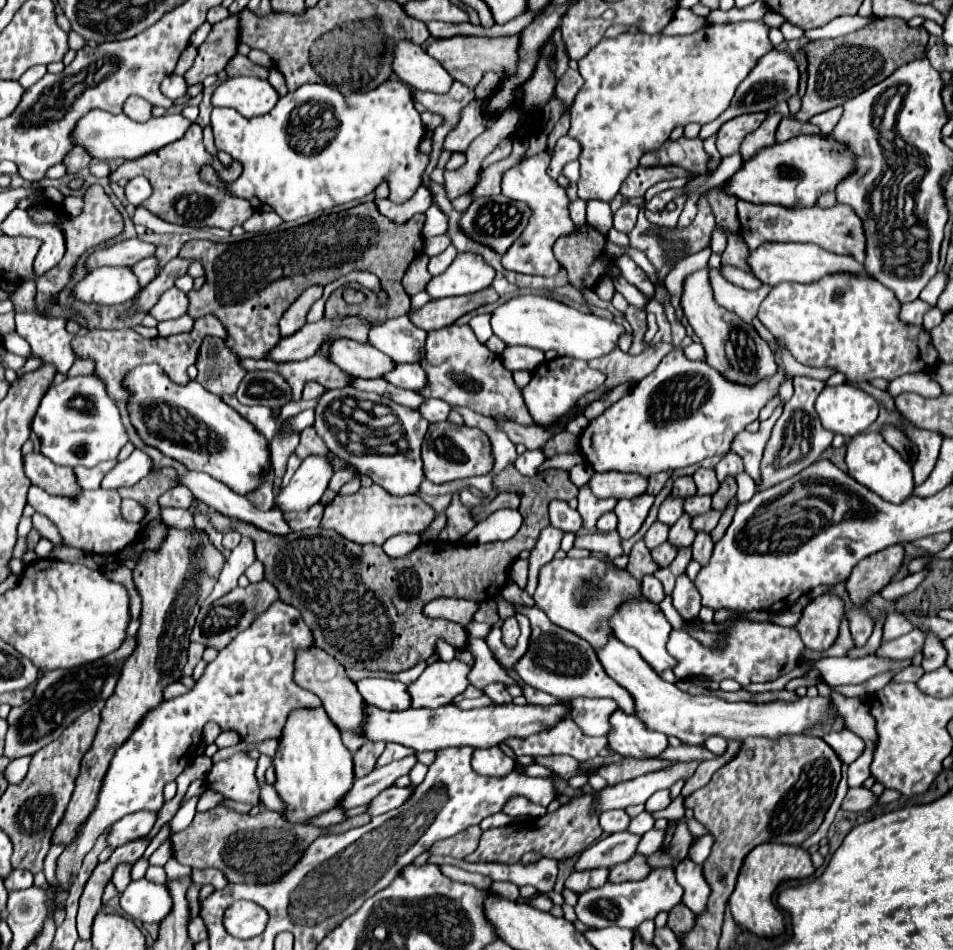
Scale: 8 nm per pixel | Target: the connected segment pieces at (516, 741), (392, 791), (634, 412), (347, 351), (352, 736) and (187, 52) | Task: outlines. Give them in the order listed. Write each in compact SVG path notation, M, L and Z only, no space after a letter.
M562 719L554 727L528 737L512 737L506 743L516 755L570 755L578 761L594 759L608 747L606 737L584 735L572 719Z
M392 785L392 787L388 787L388 791L382 791L382 795L378 795L368 805L368 813L374 817L374 815L382 815L382 813L386 813L390 809L396 809L396 807L400 807L402 803L406 803L412 797L412 791L414 791L414 787L400 789L396 785Z
M680 349L670 351L652 375L644 377L636 387L630 389L626 397L608 407L600 417L596 417L580 437L580 449L586 461L596 471L626 471L650 477L660 471L674 471L680 467L696 465L706 457L726 455L732 439L744 431L744 427L758 419L760 409L778 395L778 387L790 375L778 363L778 371L772 377L764 377L754 385L740 385L728 381L706 361L690 361Z
M336 339L330 343L326 359L346 371L352 377L378 379L384 377L394 367L394 361L386 359L384 353L376 351L368 343L358 343L352 339Z
M344 731L342 737L344 737L344 745L346 745L352 753L354 753L354 751L356 751L364 741L366 741L364 737L360 737L358 733L352 733L352 731Z
M188 45L184 51L182 51L182 55L180 55L180 59L178 59L178 65L176 65L176 69L174 69L174 73L176 75L184 75L190 67L192 67L192 63L194 63L194 59L196 59L196 47L194 45Z

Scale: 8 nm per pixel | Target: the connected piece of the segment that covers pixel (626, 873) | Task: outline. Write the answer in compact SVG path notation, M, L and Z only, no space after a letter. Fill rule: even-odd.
M636 855L632 863L620 863L610 869L608 881L610 883L624 883L624 881L640 881L650 873L650 867L646 863L644 855Z

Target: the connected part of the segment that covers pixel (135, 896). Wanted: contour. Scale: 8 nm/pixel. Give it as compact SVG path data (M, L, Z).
M138 879L120 895L120 905L126 915L142 923L160 923L172 911L172 897L166 885Z

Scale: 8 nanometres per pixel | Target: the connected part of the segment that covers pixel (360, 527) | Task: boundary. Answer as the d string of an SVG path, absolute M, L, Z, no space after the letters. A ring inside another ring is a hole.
M370 485L358 489L352 495L336 495L334 501L326 505L320 525L324 529L336 531L344 539L354 541L358 545L368 545L368 543L384 545L390 537L398 533L420 533L432 523L432 519L434 519L434 509L426 505L420 497L416 495L396 497L378 485Z

